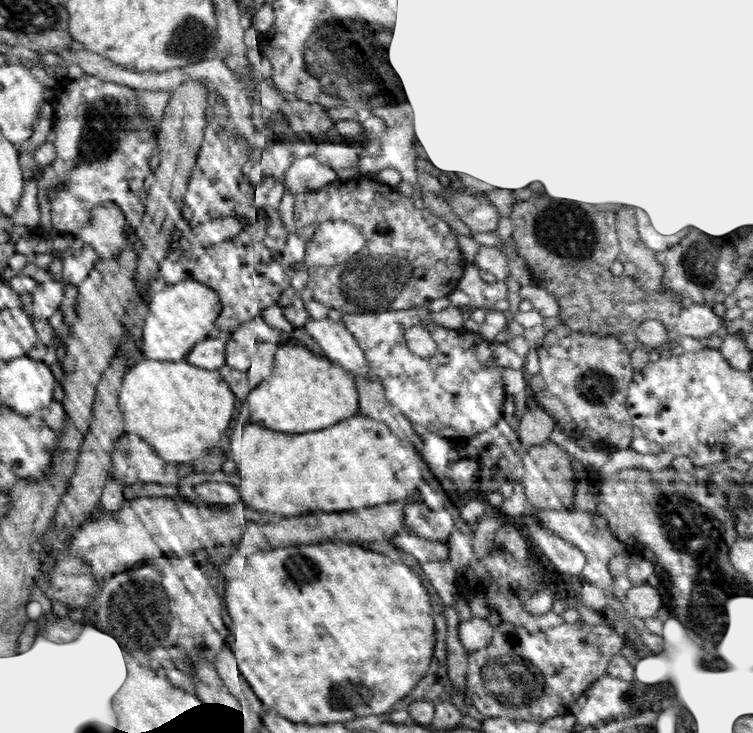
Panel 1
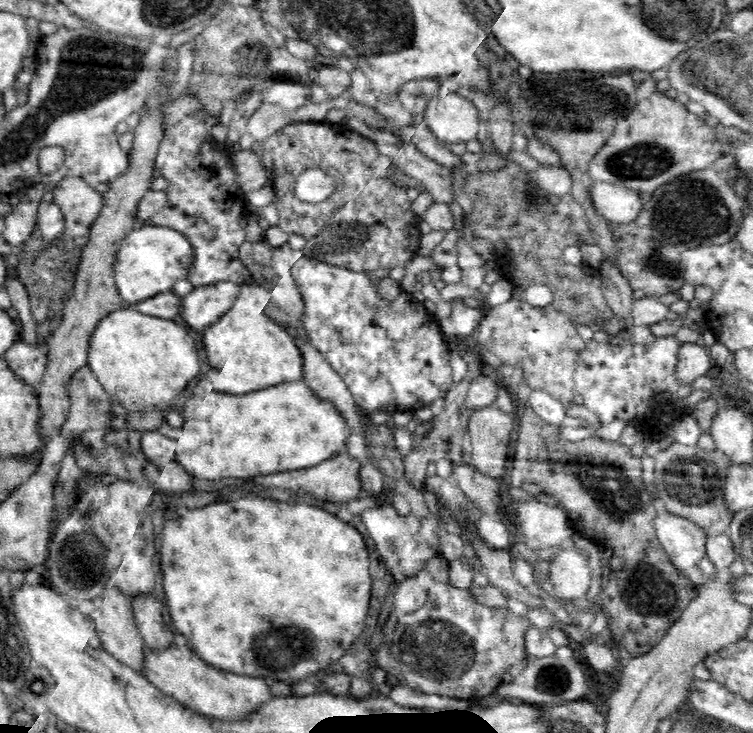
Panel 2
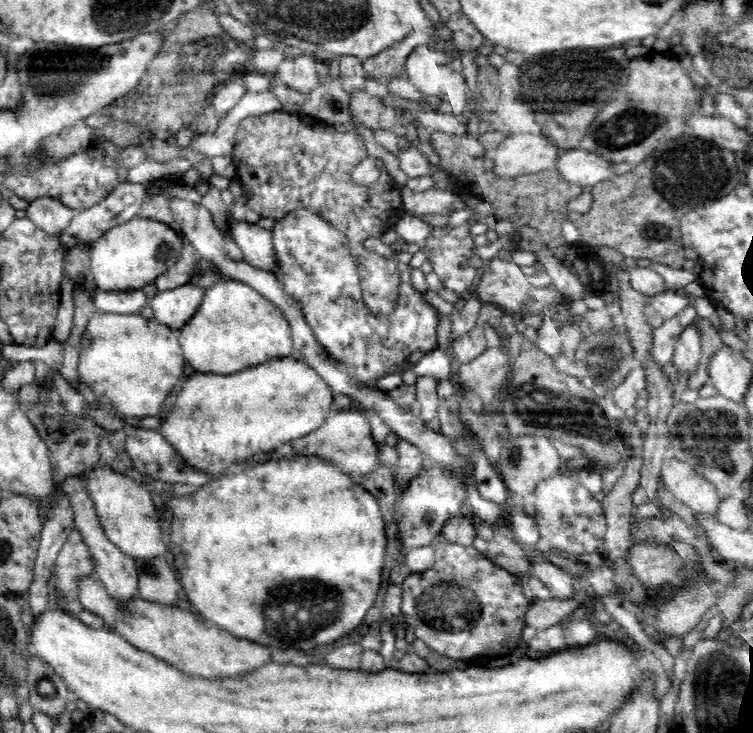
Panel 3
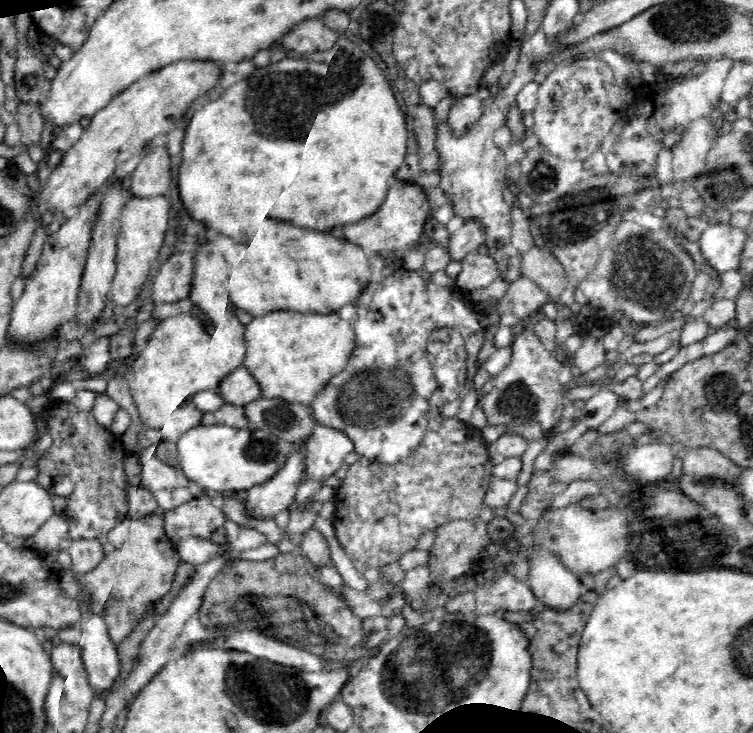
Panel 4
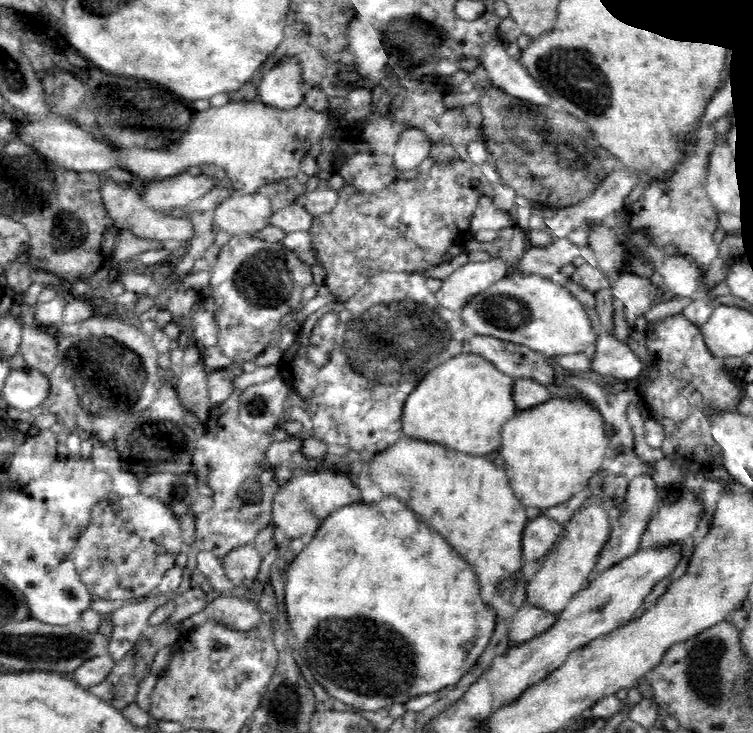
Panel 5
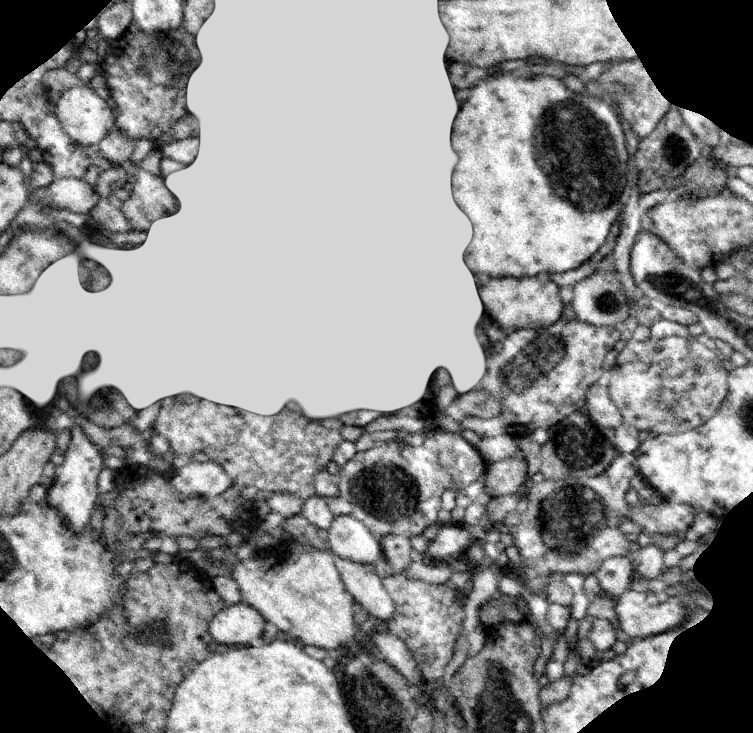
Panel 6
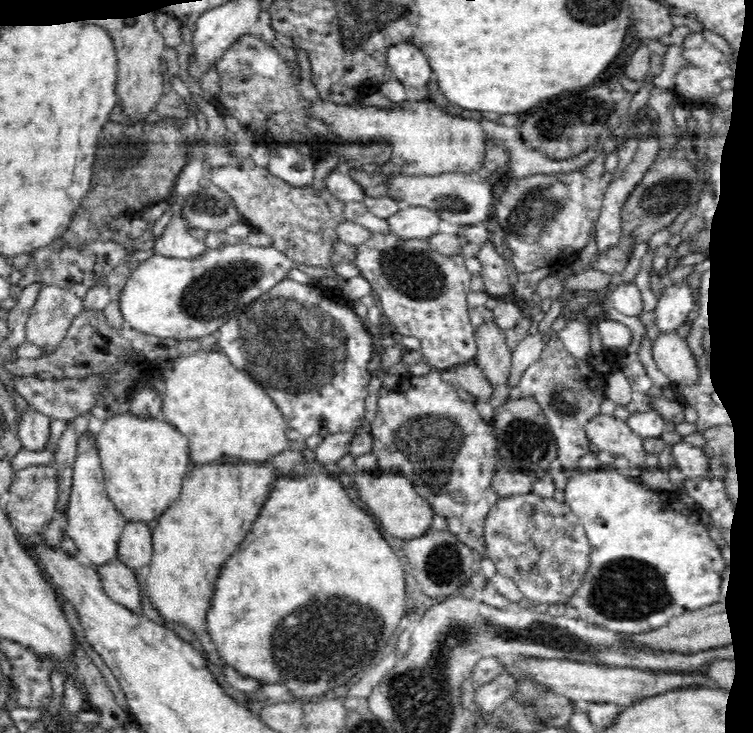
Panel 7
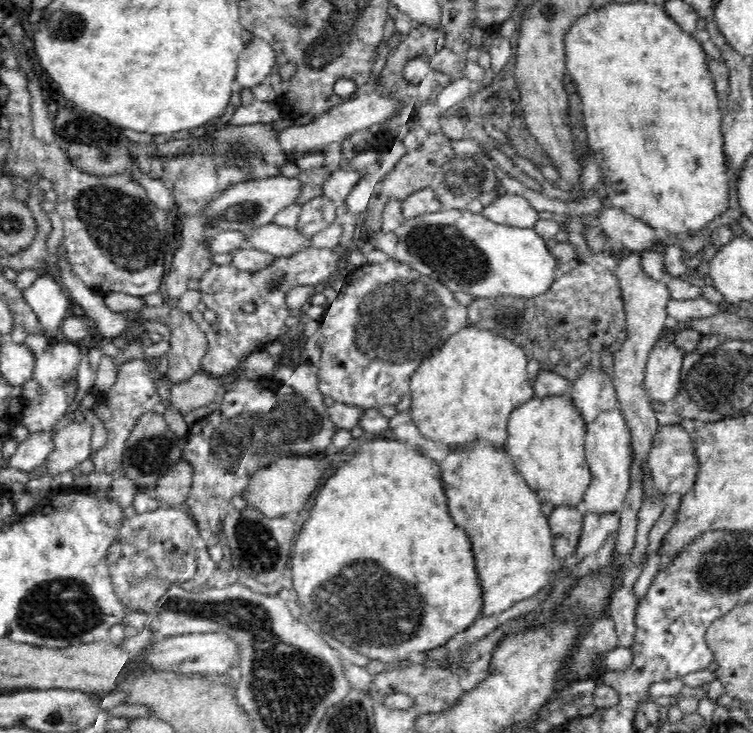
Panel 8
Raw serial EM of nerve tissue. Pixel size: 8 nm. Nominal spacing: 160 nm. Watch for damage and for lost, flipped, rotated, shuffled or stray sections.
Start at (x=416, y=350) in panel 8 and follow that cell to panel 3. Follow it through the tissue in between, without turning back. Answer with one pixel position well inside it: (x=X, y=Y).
(x=313, y=264)

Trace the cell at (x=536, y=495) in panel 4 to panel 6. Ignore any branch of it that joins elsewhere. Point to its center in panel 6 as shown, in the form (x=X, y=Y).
(x=303, y=530)

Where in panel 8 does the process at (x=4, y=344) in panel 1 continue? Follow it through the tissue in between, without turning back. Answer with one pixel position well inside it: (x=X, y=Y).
(x=745, y=268)

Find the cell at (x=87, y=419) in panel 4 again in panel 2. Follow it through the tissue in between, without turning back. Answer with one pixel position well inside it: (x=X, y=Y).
(x=46, y=292)

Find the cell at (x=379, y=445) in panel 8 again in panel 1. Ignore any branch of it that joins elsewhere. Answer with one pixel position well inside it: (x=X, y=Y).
(x=328, y=633)

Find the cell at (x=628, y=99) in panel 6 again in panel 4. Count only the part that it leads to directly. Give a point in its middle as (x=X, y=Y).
(x=311, y=35)

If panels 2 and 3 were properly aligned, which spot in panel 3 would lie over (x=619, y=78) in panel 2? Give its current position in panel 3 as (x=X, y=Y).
(x=603, y=48)

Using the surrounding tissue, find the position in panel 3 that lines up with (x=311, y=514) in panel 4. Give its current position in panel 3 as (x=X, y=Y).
(x=211, y=169)

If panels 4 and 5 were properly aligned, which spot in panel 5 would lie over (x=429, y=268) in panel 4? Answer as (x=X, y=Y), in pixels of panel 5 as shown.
(x=307, y=447)

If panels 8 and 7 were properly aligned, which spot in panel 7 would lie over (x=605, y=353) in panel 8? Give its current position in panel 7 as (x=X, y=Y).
(x=83, y=384)

